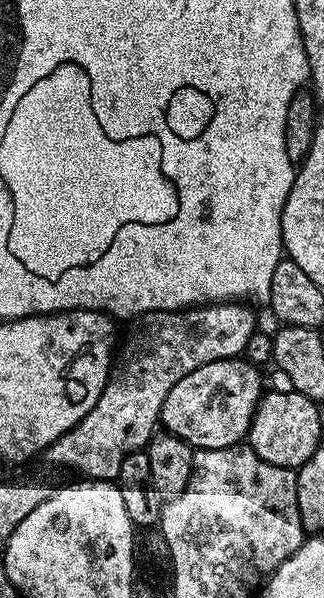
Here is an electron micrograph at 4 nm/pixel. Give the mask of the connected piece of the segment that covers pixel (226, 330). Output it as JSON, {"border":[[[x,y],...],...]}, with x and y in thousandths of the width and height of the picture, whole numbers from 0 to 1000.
{"border":[[[676,503],[642,510],[614,510],[580,517],[552,517],[531,523],[441,523],[410,538],[414,552],[389,564],[377,577],[377,592],[361,592],[349,605],[340,632],[327,637],[309,667],[296,667],[296,681],[259,694],[259,701],[231,717],[185,727],[173,741],[160,741],[139,754],[139,769],[167,778],[194,778],[204,784],[231,784],[241,794],[296,804],[349,806],[370,788],[370,774],[401,758],[448,753],[466,731],[494,711],[506,667],[568,627],[605,620],[605,614],[630,614],[630,607],[688,604],[707,597],[756,592],[765,567],[790,554],[784,523],[769,508],[735,503]]]}

